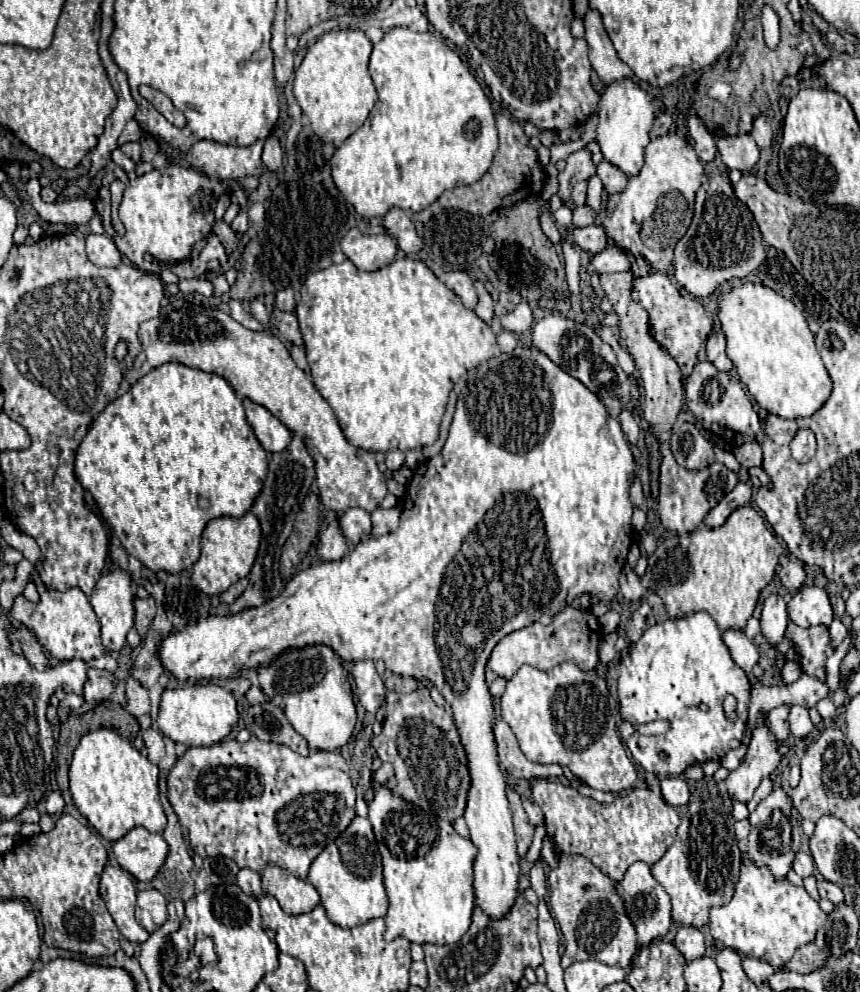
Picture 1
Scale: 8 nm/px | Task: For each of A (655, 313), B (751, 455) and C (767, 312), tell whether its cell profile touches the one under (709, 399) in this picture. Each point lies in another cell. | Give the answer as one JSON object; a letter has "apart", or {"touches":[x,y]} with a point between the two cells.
{"A":{"touches":[692,369]},"B":{"touches":[744,442]},"C":{"touches":[747,392]}}

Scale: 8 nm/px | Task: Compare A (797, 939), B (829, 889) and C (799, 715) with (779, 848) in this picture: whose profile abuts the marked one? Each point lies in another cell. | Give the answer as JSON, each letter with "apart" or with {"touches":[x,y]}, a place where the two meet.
{"A":{"touches":[766,866]},"B":"apart","C":"apart"}

